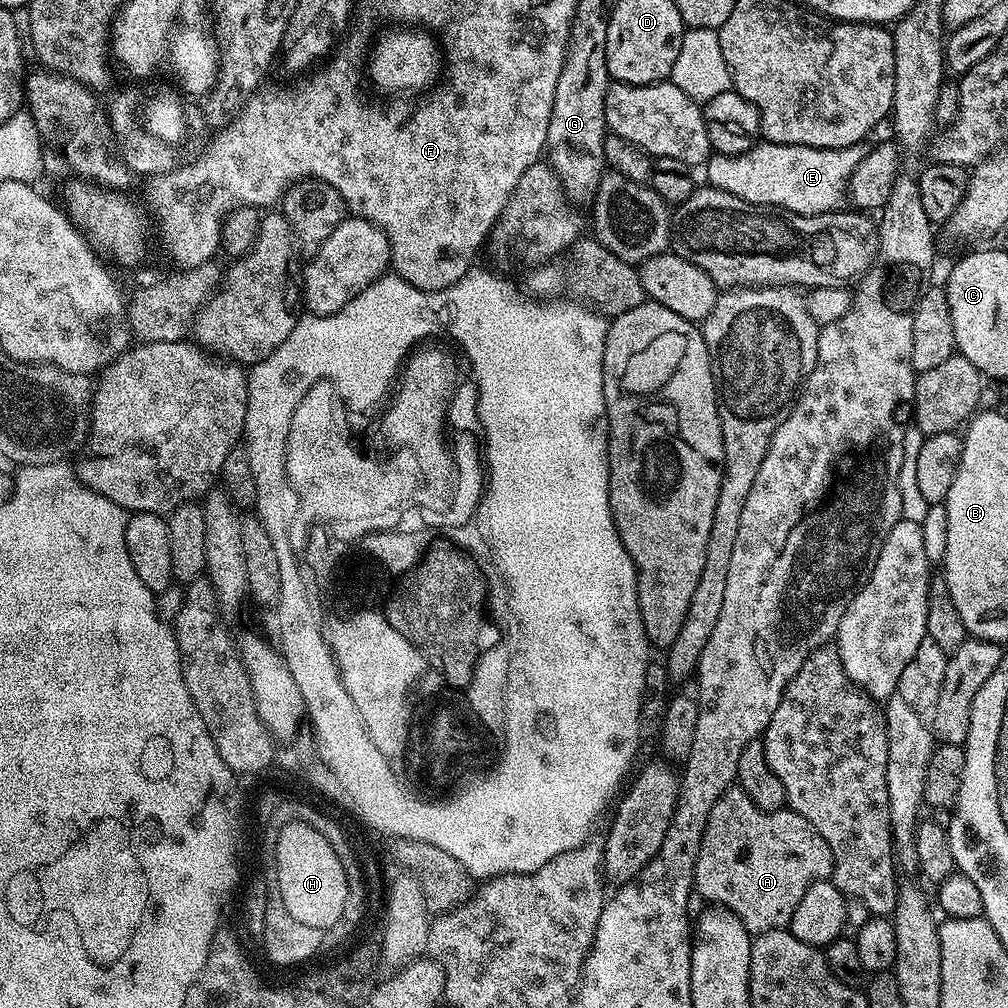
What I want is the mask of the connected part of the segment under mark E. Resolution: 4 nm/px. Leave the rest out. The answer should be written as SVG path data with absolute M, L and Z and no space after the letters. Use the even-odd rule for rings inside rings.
M757 142L753 148L737 156L709 156L707 183L751 204L783 210L794 216L817 216L833 211L839 205L836 203L840 196L842 200L850 174L864 153L865 149L860 144L852 144L848 148L811 148Z

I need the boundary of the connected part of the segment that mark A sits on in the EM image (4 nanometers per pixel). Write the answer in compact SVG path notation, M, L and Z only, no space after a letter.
M729 786L718 802L714 802L714 810L710 810L692 883L697 897L709 900L709 905L728 909L740 919L748 933L759 934L779 928L787 929L794 918L794 910L798 910L798 902L802 902L802 894L806 894L814 882L827 880L831 874L830 846L826 846L806 818L787 807L779 808L776 812L762 810L750 798L750 794L738 786Z

